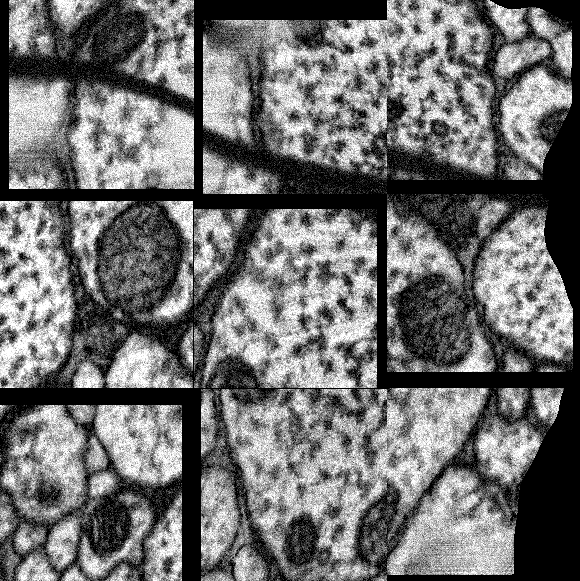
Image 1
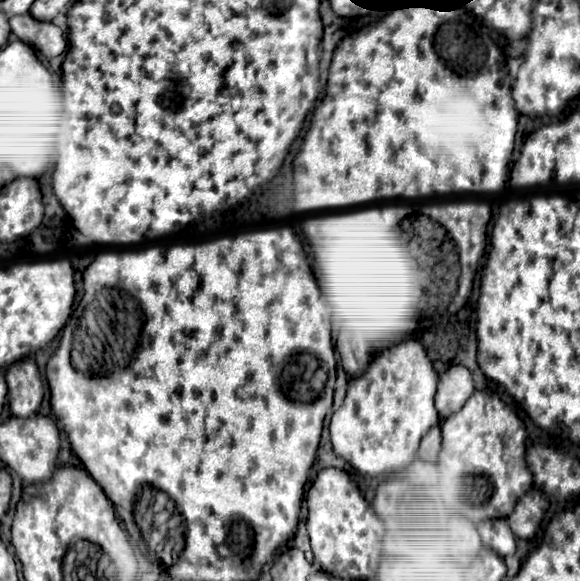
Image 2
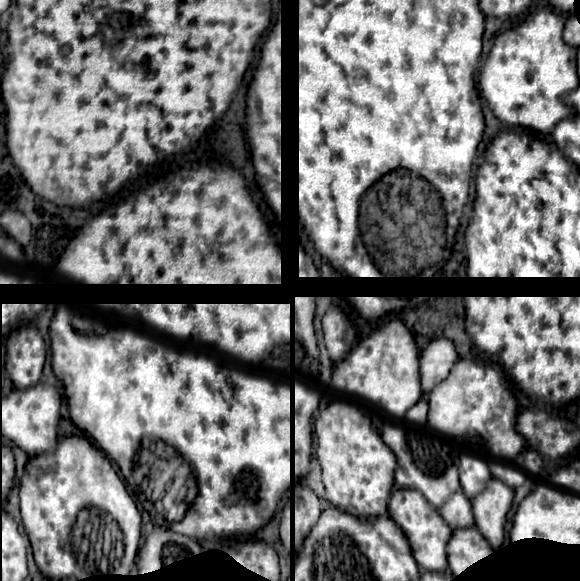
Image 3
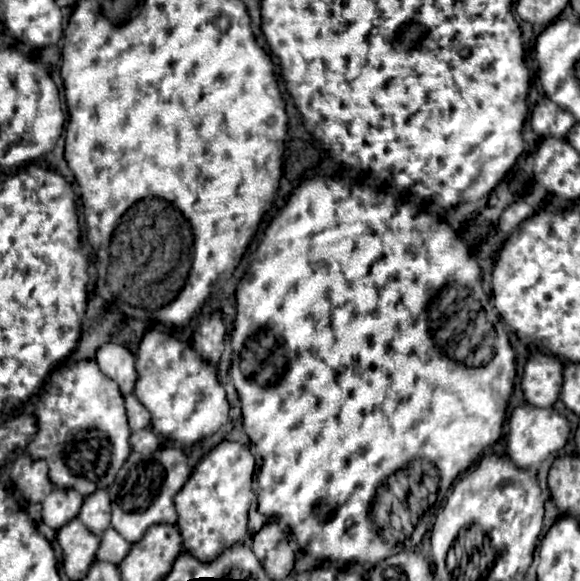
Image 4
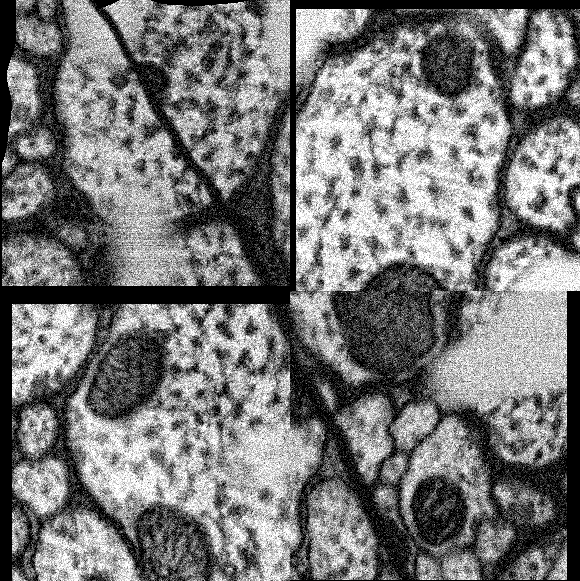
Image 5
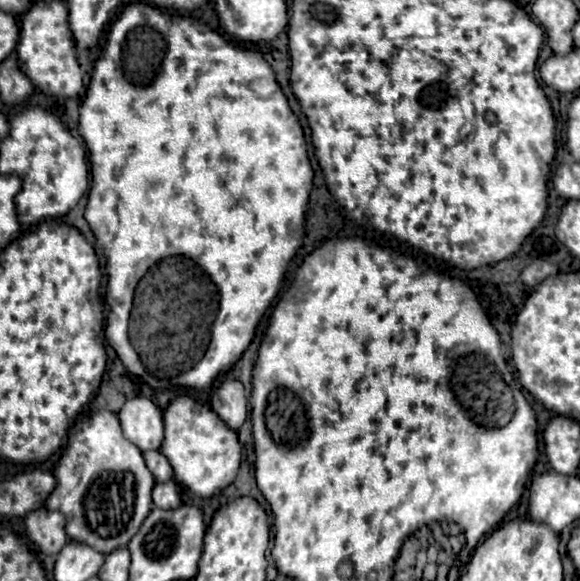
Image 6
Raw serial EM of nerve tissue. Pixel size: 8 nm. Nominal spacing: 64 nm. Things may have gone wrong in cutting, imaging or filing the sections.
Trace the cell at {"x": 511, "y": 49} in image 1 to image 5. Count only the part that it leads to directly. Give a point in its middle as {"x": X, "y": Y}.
{"x": 40, "y": 40}

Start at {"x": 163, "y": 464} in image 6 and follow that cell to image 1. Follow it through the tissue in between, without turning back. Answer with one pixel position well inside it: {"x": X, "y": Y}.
{"x": 96, "y": 458}

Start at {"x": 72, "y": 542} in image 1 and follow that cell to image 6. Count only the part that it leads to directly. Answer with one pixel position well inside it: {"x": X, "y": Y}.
{"x": 115, "y": 574}

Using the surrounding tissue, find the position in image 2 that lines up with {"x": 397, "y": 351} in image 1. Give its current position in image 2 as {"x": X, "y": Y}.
{"x": 147, "y": 360}

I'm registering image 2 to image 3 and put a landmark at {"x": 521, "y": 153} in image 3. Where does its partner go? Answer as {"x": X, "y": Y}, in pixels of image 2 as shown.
{"x": 536, "y": 207}

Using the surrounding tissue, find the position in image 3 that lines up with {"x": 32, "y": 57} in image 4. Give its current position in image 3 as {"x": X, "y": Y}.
{"x": 511, "y": 27}

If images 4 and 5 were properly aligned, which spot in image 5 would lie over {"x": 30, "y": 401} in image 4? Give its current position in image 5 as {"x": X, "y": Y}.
{"x": 503, "y": 458}

